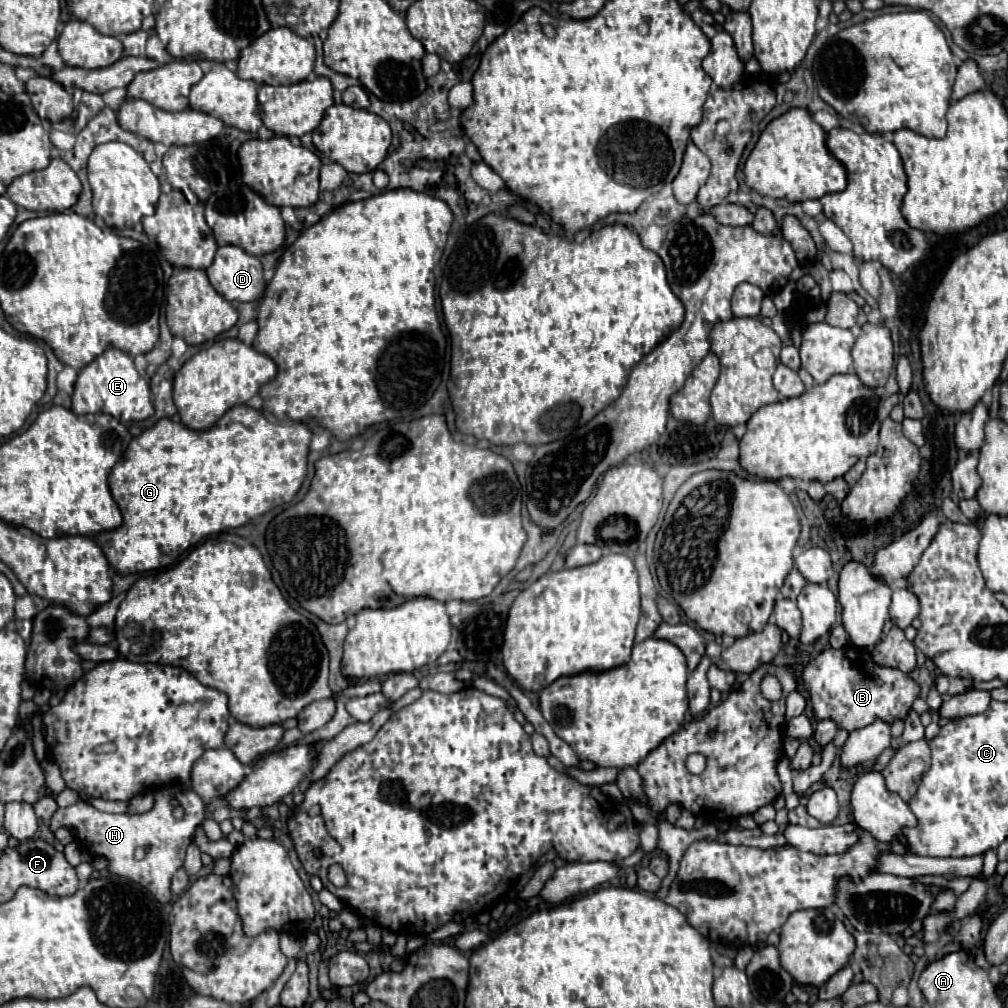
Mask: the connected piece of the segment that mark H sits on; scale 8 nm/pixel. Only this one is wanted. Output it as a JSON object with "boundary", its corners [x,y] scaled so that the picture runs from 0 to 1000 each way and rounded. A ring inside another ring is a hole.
{"boundary":[[[164,781],[154,785],[154,799],[146,807],[140,807],[140,809],[102,807],[84,795],[76,795],[70,801],[55,805],[55,809],[51,811],[51,822],[55,824],[63,818],[72,820],[74,834],[82,838],[86,844],[90,844],[92,848],[104,850],[108,854],[110,866],[116,866],[120,870],[126,870],[138,876],[140,880],[150,884],[150,888],[158,896],[166,896],[170,894],[170,882],[168,882],[170,870],[178,860],[182,860],[184,844],[191,832],[195,818],[201,814],[201,811],[203,811],[203,805],[201,805],[199,791],[195,791],[193,787],[182,787],[176,781]],[[172,795],[176,795],[180,803],[184,805],[180,813],[174,813],[172,809]],[[136,840],[146,842],[146,848],[140,854],[132,850],[132,844]]]}

